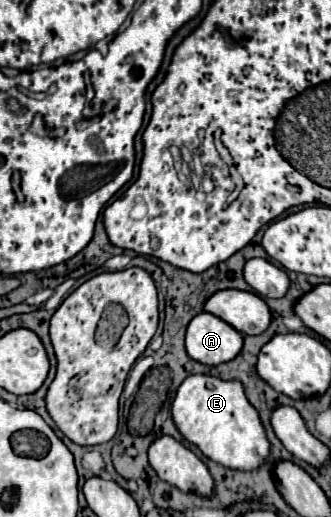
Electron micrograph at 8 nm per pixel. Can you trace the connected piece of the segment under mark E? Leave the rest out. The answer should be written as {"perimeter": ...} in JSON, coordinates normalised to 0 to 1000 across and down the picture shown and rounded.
{"perimeter":[[[568,727],[550,747],[532,758],[532,770],[520,778],[520,812],[532,820],[532,828],[544,832],[544,839],[574,855],[592,859],[610,878],[695,909],[779,909],[804,886],[816,882],[816,855],[804,847],[798,824],[785,816],[785,805],[773,801],[773,789],[749,778],[743,762],[737,762],[737,747],[713,735],[683,739],[647,727]]]}

